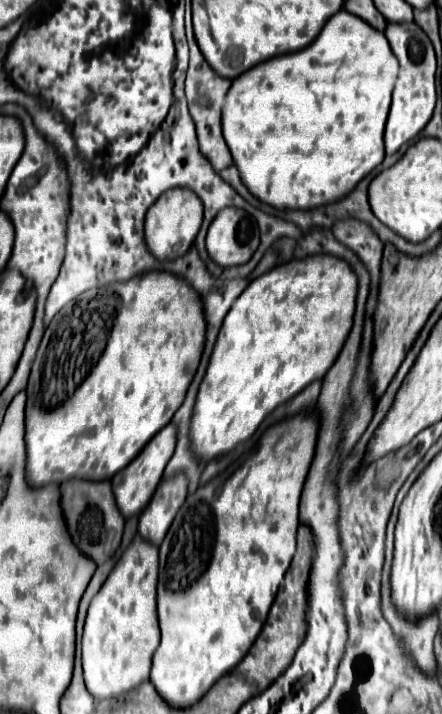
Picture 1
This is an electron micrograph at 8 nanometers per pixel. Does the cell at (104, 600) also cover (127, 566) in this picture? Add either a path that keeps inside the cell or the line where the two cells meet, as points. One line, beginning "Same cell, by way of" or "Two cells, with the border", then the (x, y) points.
Same cell, by way of (115, 582)

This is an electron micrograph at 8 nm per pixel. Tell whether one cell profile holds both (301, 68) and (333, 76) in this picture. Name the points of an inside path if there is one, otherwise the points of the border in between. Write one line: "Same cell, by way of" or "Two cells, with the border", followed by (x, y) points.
Same cell, by way of (317, 75)

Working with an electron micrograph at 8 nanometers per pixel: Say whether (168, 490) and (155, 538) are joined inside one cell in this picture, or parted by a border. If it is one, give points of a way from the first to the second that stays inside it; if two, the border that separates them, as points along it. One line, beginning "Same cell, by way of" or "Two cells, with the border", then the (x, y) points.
Same cell, by way of (159, 521)

